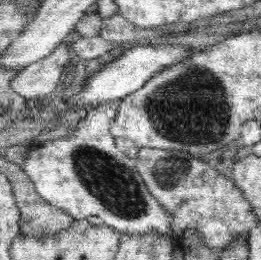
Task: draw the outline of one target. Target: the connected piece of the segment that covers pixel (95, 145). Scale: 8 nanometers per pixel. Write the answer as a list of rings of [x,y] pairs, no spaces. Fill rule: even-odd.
[[[116,99],[102,103],[92,108],[66,138],[31,147],[20,167],[46,202],[70,213],[75,221],[99,216],[118,234],[146,235],[158,231],[170,236],[173,218],[147,189],[136,170],[136,159],[118,150],[109,131],[121,102],[122,99]]]

